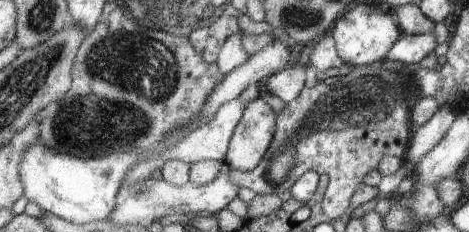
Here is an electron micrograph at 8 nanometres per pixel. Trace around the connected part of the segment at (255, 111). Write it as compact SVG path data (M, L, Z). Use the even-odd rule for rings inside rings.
M261 97L245 106L233 130L225 161L229 167L251 171L259 165L275 137L275 113Z

